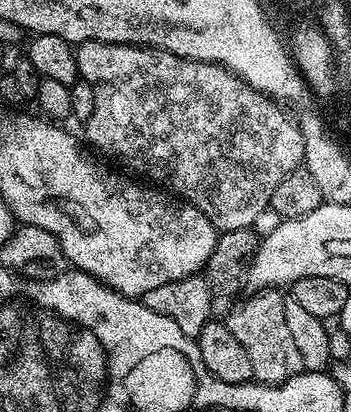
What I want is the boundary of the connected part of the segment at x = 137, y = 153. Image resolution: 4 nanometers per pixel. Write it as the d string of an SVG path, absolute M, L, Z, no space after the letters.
M91 39L79 44L75 48L80 78L84 79L94 89L94 113L86 120L88 127L88 139L104 155L113 159L113 164L119 165L125 172L139 177L152 185L159 185L167 189L173 196L179 197L183 202L190 203L209 219L217 232L228 230L248 229L253 226L256 218L263 211L269 210L272 194L282 181L304 161L304 135L300 131L300 123L292 120L283 111L279 102L273 101L269 96L260 94L253 87L249 87L244 80L233 75L219 63L199 63L193 59L183 59L174 53L164 51L160 47L137 47L135 43L103 43L97 39Z

